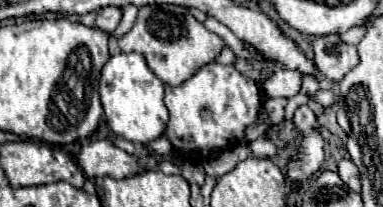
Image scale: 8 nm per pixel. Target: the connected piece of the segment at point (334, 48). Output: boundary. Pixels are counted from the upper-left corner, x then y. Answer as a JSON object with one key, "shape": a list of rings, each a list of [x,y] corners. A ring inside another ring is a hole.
{"shape":[[[333,34],[317,38],[313,42],[313,54],[315,54],[315,66],[319,68],[319,72],[333,82],[343,80],[343,76],[351,68],[355,68],[355,64],[359,64],[357,48],[353,44],[341,42]]]}

